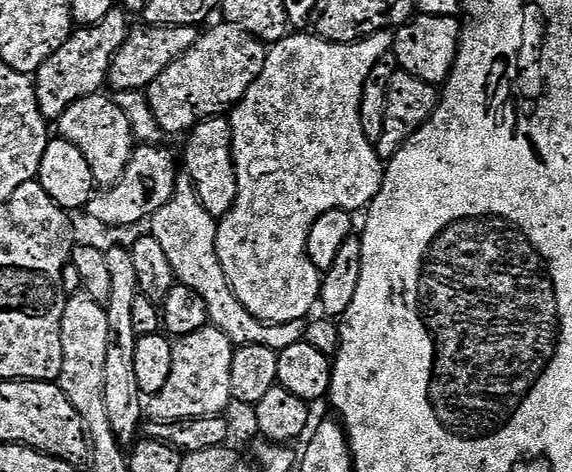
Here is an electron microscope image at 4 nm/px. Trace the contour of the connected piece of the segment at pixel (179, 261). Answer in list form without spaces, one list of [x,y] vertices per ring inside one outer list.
[[[183,177],[178,180],[177,189],[173,192],[171,212],[172,211],[173,219],[161,219],[165,217],[157,217],[152,220],[152,223],[154,223],[153,227],[151,227],[151,233],[159,241],[159,245],[163,245],[163,253],[167,253],[168,259],[171,260],[171,269],[175,269],[178,284],[182,287],[195,289],[195,293],[199,293],[199,297],[203,297],[203,301],[207,301],[209,322],[212,326],[218,327],[235,345],[244,345],[246,343],[267,345],[278,353],[287,345],[295,345],[304,340],[307,330],[305,319],[296,319],[284,325],[270,325],[256,319],[256,317],[237,300],[235,293],[231,289],[231,285],[227,281],[227,277],[223,273],[223,265],[219,261],[219,253],[217,252],[218,220],[213,219],[211,213],[207,213],[207,209],[203,209],[203,201],[199,201],[197,190],[195,190],[193,183],[188,177]]]

